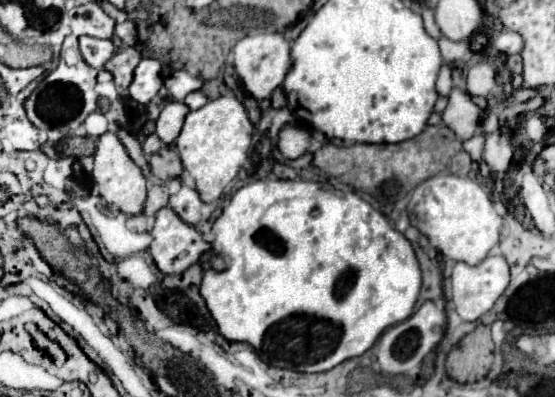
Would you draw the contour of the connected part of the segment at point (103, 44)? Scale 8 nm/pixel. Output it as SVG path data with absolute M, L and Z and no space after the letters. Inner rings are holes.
M80 36L80 52L84 56L84 60L94 66L96 70L102 70L104 64L112 58L114 54L114 44L110 40L100 40L100 38L92 38L92 36Z

